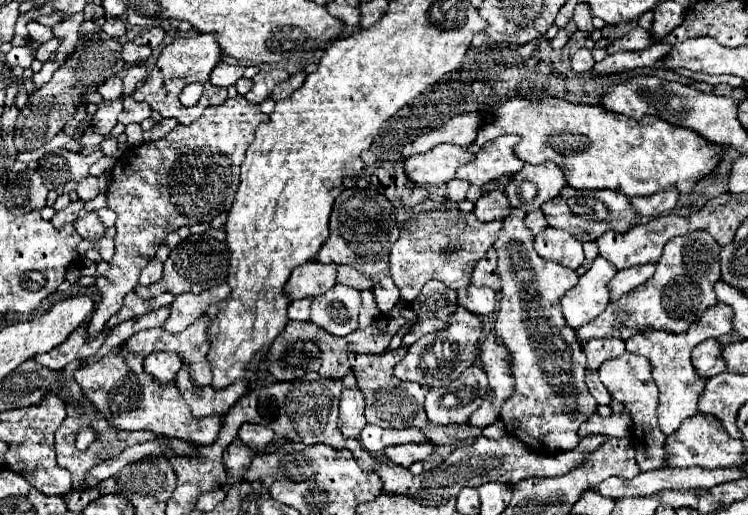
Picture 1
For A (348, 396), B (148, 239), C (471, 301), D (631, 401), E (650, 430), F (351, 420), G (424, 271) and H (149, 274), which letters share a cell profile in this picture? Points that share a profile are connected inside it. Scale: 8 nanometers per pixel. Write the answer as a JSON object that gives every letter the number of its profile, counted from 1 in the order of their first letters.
{"A":1,"B":2,"C":3,"D":4,"E":4,"F":1,"G":5,"H":6}

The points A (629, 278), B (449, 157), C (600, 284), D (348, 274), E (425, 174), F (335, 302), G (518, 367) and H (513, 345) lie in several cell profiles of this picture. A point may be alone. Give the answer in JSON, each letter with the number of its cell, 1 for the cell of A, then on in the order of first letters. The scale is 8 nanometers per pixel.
{"A":1,"B":2,"C":3,"D":4,"E":2,"F":5,"G":6,"H":6}

